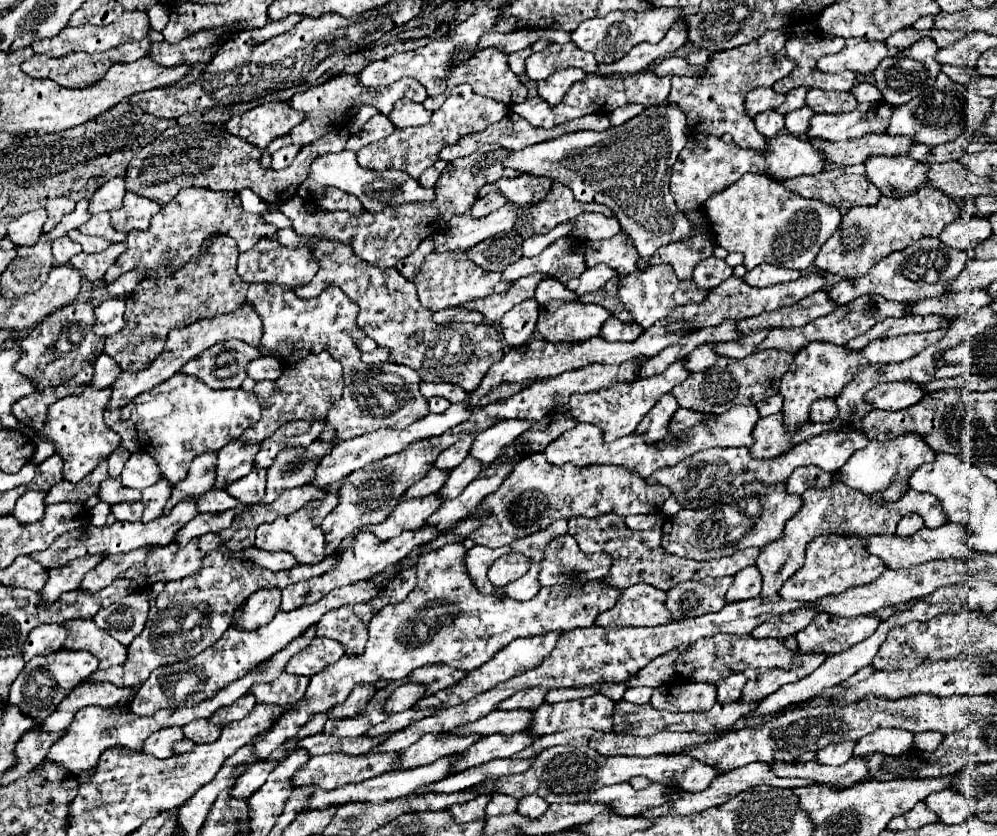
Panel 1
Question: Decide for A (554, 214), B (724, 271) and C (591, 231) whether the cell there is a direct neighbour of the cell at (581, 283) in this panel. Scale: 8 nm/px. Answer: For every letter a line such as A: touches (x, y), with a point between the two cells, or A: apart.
A: apart
B: apart
C: apart

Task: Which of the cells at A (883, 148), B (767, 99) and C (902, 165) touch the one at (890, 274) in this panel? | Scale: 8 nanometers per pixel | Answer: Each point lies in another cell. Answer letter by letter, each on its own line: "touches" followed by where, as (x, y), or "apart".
A: apart
B: apart
C: apart

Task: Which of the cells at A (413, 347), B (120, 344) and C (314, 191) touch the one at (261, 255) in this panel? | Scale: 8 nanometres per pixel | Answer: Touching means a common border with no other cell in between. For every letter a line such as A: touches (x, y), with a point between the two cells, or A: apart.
A: touches (311, 255)
B: touches (238, 273)
C: apart

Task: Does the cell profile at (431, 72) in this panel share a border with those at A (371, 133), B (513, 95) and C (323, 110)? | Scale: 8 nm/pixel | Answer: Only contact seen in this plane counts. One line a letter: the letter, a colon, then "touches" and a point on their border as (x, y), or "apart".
A: apart
B: touches (449, 68)
C: touches (393, 82)

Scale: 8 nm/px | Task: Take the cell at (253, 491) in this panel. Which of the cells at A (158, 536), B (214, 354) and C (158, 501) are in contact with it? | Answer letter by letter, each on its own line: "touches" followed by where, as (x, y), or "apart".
A: apart
B: apart
C: apart

